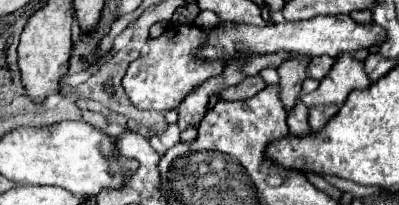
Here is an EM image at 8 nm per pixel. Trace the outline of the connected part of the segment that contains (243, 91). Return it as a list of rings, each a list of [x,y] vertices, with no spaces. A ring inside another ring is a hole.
[[[260,74],[246,76],[244,82],[232,86],[232,88],[226,88],[226,92],[222,94],[222,100],[246,100],[246,98],[256,96],[264,88],[266,88],[266,82],[262,80]]]

